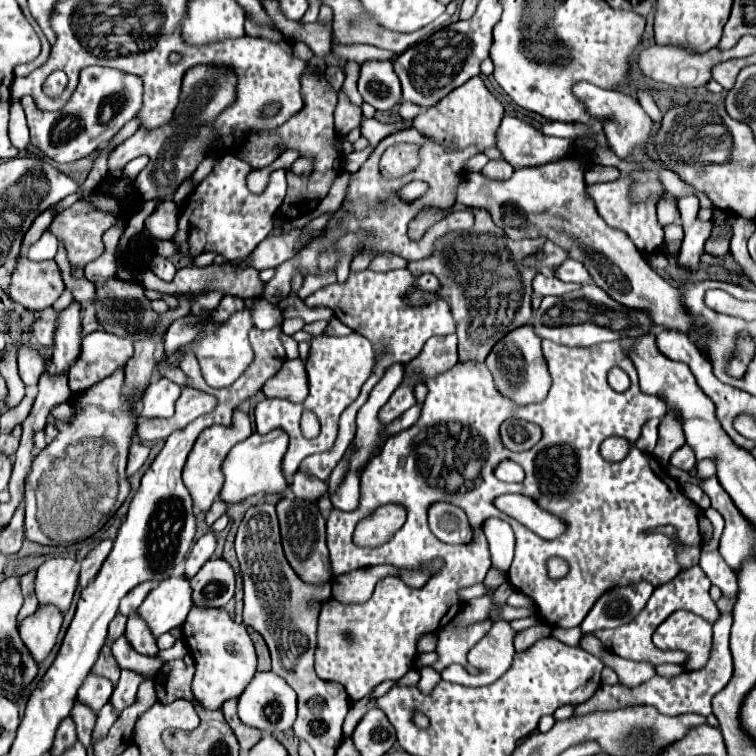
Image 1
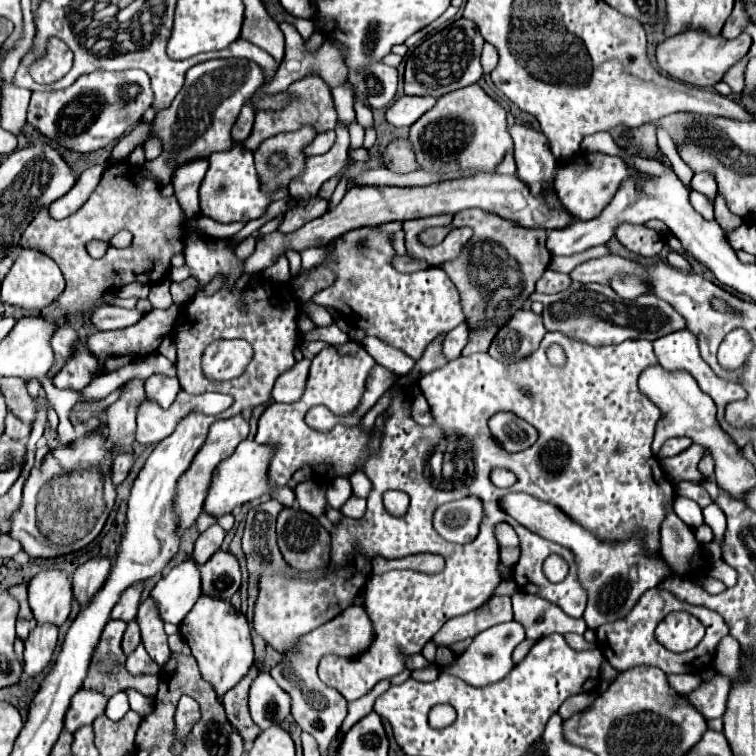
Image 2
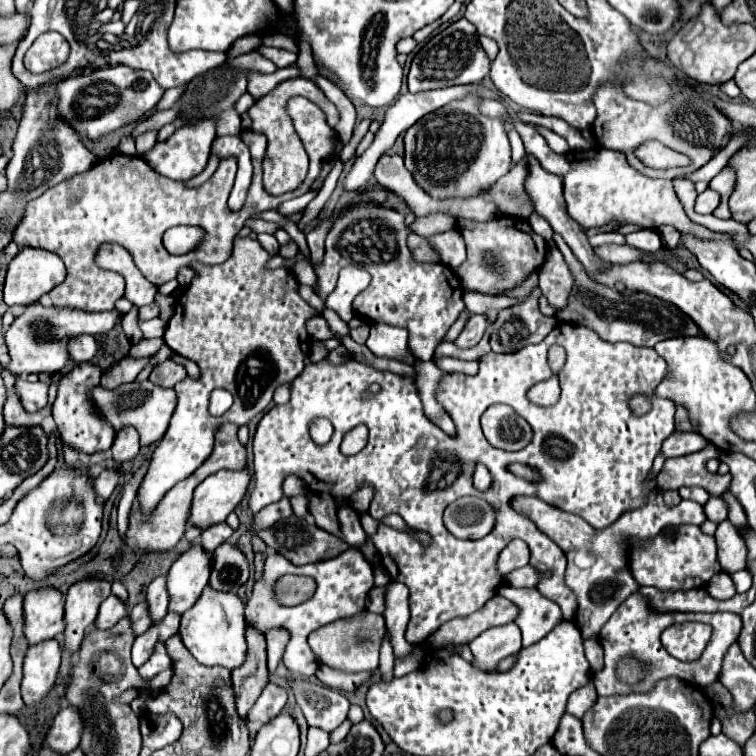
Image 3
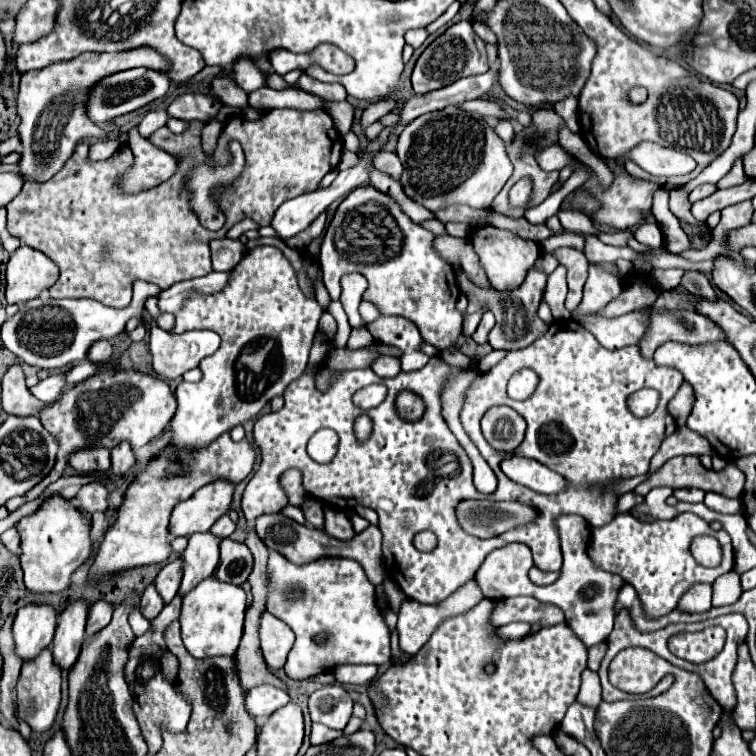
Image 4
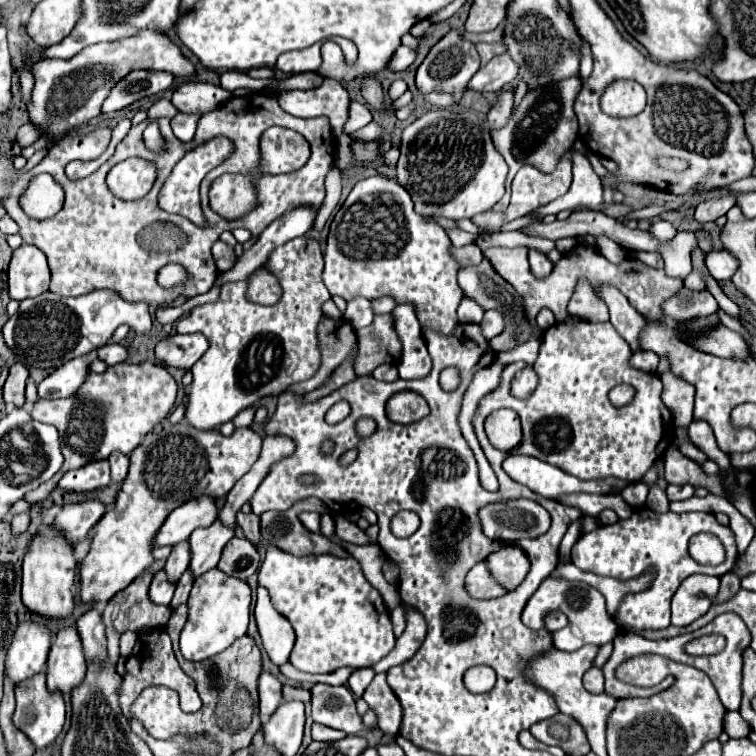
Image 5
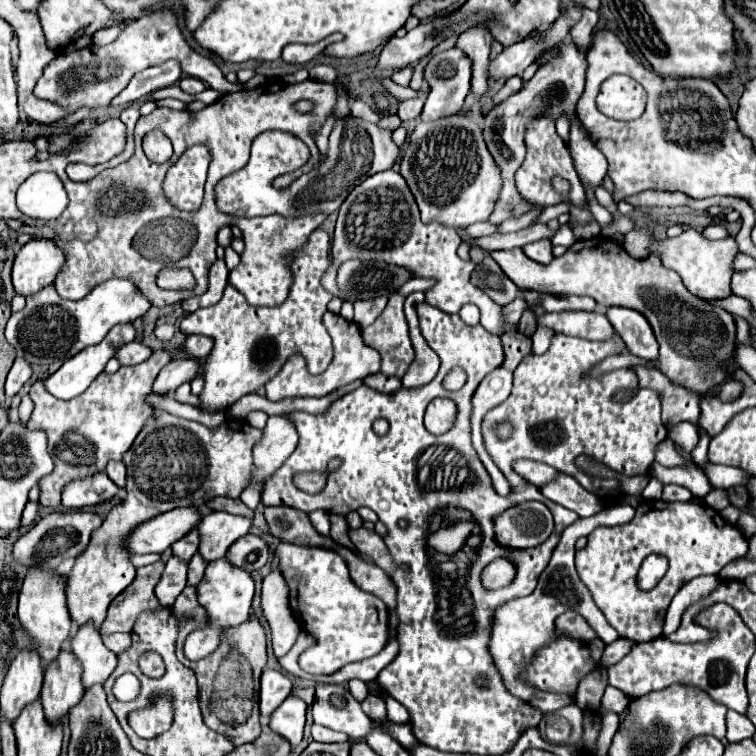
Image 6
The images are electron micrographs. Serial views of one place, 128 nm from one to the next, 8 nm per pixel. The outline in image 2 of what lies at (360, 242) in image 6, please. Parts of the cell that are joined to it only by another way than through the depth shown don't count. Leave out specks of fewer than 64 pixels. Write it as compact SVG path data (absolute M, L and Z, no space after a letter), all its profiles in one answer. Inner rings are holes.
M358 228L334 246L336 282L312 296L318 306L332 306L348 326L360 328L366 336L378 336L382 342L400 348L410 358L418 360L426 346L440 334L450 332L464 322L460 296L454 284L440 268L426 268L412 274L400 274L390 266L396 254L390 244L390 234L376 228Z

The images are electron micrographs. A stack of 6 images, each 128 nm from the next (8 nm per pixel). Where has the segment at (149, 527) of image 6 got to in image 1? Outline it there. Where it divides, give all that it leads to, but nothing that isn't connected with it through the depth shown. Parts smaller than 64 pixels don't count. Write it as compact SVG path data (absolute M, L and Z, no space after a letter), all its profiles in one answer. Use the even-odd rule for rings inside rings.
M272 430L268 434L258 434L254 432L248 436L244 442L238 442L228 458L224 460L224 488L220 492L222 500L228 504L242 502L248 496L256 496L262 492L268 494L282 494L288 488L288 482L282 474L282 458L288 448L288 434L284 430Z

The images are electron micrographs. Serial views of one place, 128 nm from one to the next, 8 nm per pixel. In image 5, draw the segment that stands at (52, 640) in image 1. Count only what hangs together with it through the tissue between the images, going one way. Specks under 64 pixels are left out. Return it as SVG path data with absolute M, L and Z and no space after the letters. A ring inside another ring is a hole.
M40 672L38 676L32 676L30 680L24 680L16 684L16 712L14 712L14 724L18 730L28 734L28 738L36 744L36 748L42 748L46 744L52 744L56 736L62 732L64 726L64 700L60 692L50 692L46 688L46 674Z

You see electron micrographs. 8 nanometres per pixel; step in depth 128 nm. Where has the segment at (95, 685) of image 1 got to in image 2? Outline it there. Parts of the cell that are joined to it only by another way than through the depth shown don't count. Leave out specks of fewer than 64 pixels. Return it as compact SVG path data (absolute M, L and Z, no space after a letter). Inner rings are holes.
M88 688L78 690L72 698L68 712L66 712L64 728L68 732L76 732L76 728L94 722L98 716L104 714L106 704L108 704L106 694L102 694L98 690L88 690Z

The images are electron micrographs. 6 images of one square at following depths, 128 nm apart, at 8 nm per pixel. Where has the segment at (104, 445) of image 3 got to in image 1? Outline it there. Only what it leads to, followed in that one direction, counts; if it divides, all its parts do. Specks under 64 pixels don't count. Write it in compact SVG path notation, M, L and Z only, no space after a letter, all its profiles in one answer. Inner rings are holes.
M72 302L64 310L58 310L56 316L56 332L52 346L52 362L56 364L56 372L66 372L80 354L80 304Z

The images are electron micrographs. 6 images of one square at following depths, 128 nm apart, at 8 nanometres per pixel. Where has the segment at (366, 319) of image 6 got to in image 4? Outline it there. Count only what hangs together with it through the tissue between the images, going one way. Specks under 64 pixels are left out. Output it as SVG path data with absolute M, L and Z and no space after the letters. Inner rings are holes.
M352 272L352 274L346 274L342 276L340 280L340 286L342 286L342 294L340 294L340 302L344 306L344 312L348 316L348 322L352 328L360 328L364 326L362 324L362 318L358 314L358 306L360 306L360 300L362 300L362 294L368 286L366 278L358 272Z

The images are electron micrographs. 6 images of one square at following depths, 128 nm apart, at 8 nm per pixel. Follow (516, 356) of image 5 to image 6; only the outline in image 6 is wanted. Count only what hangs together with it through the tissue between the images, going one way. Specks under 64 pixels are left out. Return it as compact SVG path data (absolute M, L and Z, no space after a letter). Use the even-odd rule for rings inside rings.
M538 326L532 334L532 354L544 354L550 346L550 338L554 336L554 330L546 326Z

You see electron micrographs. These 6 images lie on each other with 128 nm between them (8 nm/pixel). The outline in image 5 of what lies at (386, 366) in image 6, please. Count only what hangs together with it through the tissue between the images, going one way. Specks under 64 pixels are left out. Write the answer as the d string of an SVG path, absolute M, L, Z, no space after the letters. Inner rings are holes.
M374 316L374 322L358 332L358 356L354 370L368 376L380 364L400 362L400 340L392 328L392 316Z

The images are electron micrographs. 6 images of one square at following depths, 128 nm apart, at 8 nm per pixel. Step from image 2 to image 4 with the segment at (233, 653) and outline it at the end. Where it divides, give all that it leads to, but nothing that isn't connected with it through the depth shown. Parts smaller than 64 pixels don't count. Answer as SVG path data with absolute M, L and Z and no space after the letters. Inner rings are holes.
M214 576L202 580L192 592L182 600L182 640L186 650L194 658L212 658L212 656L234 656L244 630L244 612L246 612L246 592L240 586L224 584Z

